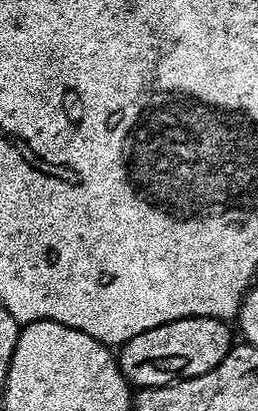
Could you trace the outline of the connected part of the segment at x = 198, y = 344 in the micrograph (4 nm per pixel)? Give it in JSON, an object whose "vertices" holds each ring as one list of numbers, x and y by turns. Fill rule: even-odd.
{"vertices":[[181,318,160,324,122,343,116,354,118,367,134,388,168,386,181,378,204,376,204,372,216,368,230,351,232,339,226,326,229,325,220,318]]}

